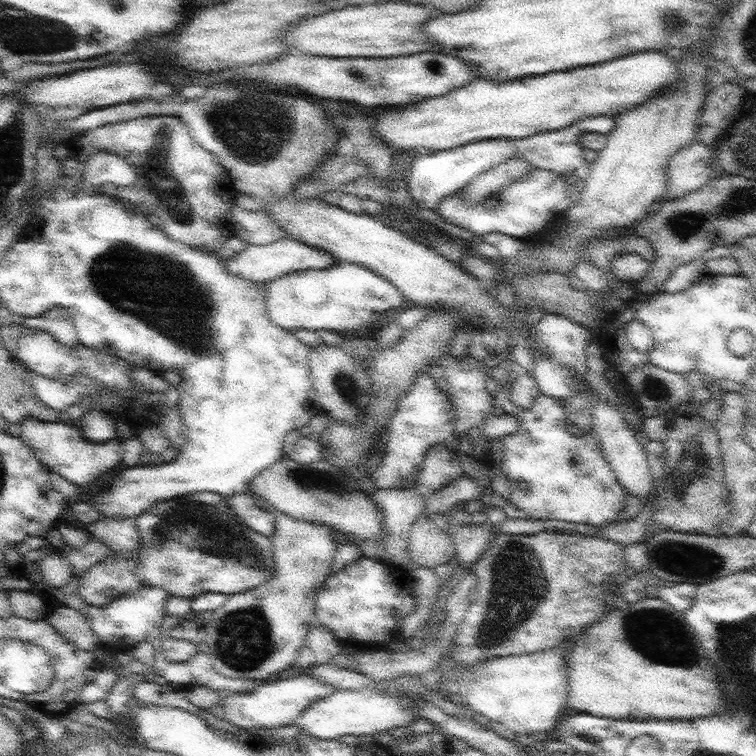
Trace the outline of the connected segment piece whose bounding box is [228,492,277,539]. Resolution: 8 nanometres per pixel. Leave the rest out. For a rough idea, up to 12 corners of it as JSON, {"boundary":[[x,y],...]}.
{"boundary":[[250,492],[228,497],[252,530],[272,538],[277,512],[260,507]]}

